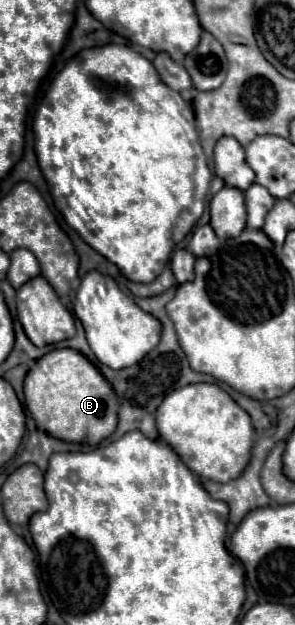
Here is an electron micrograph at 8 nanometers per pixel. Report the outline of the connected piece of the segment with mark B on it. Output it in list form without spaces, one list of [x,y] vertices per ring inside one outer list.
[[[61,348],[41,356],[24,380],[25,406],[37,428],[65,442],[99,444],[117,428],[117,396],[101,372],[77,350]]]

